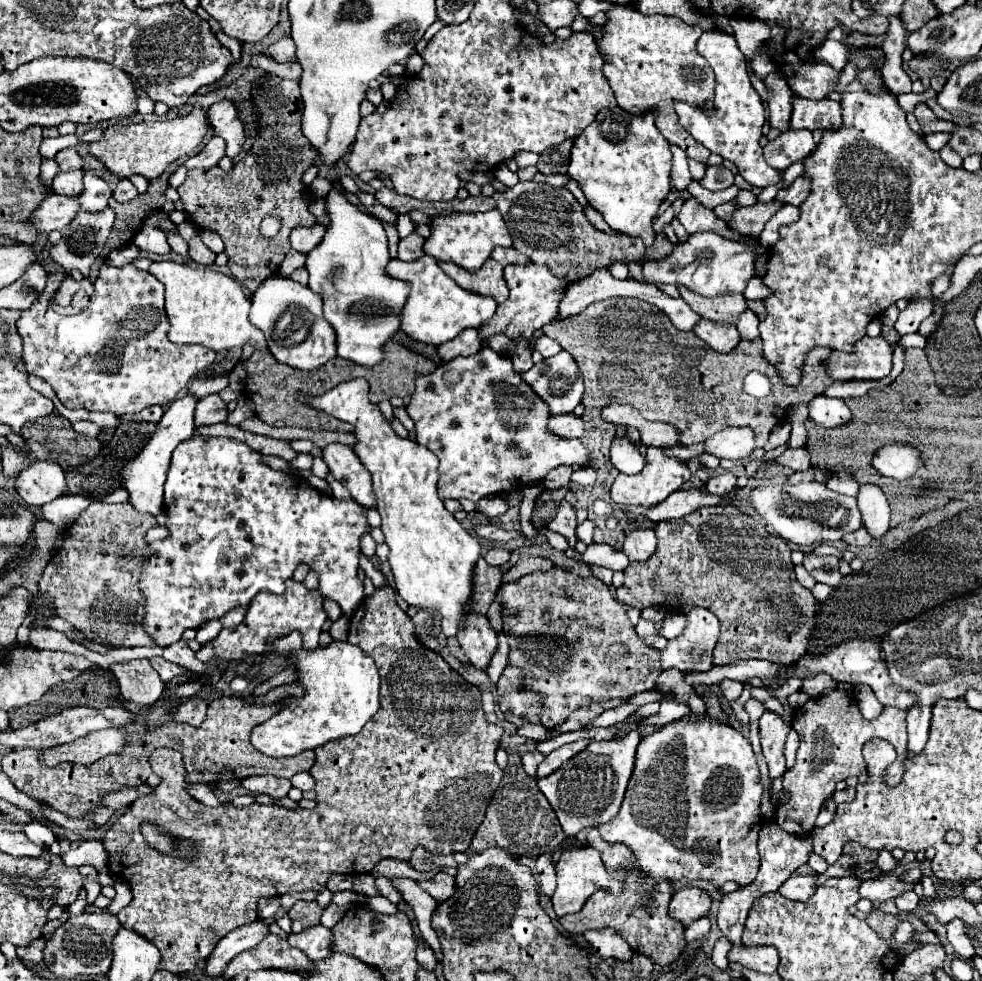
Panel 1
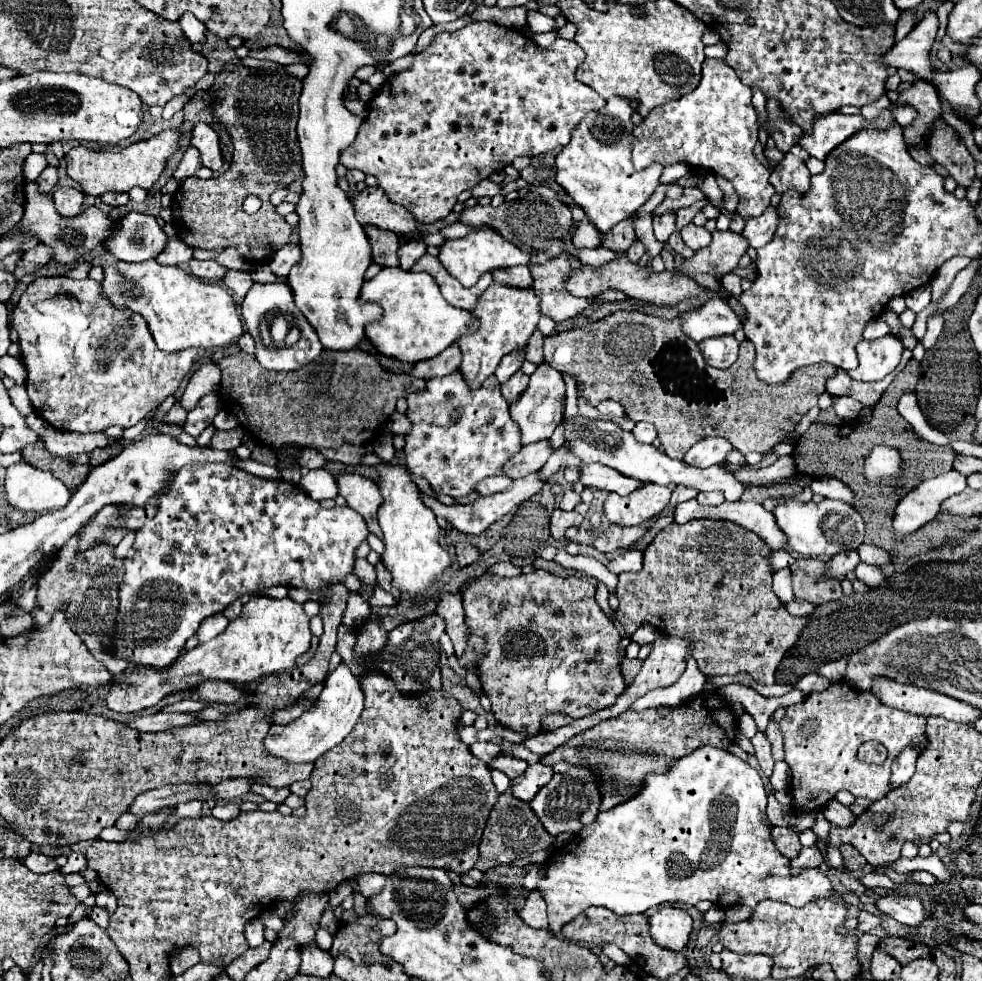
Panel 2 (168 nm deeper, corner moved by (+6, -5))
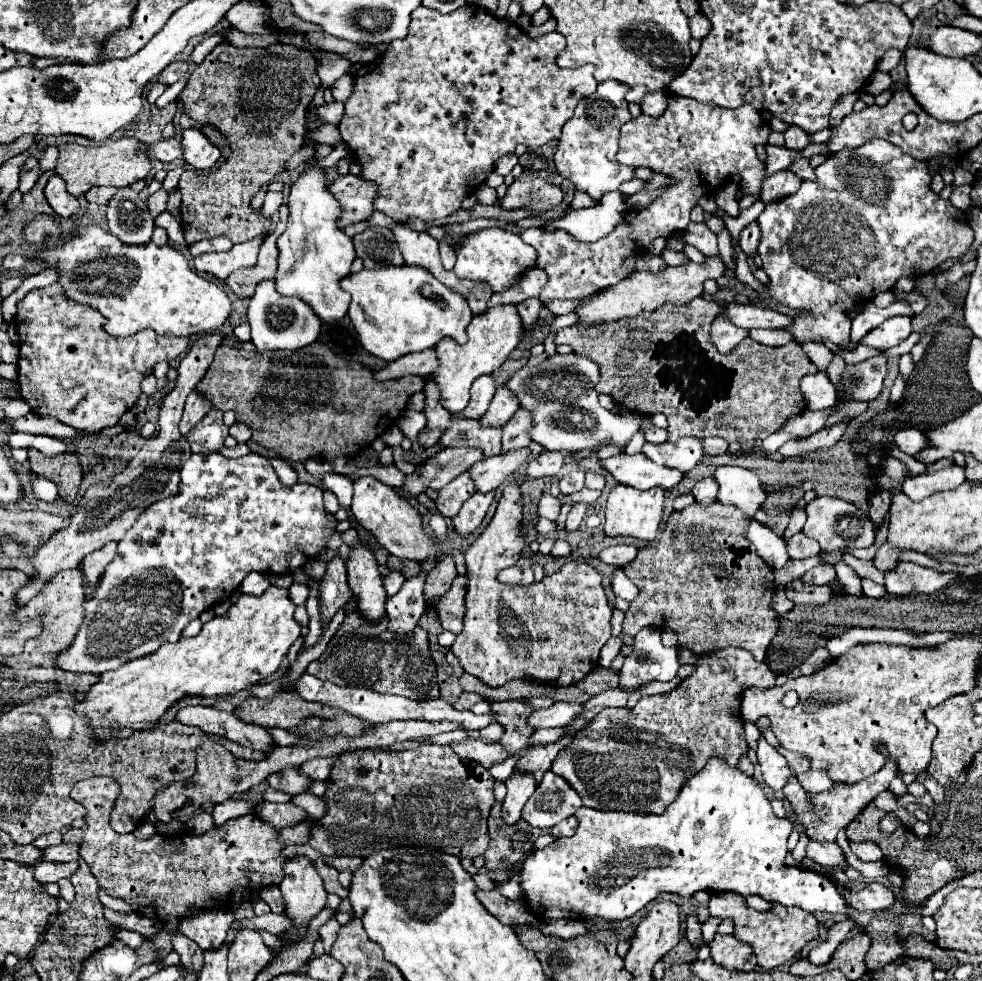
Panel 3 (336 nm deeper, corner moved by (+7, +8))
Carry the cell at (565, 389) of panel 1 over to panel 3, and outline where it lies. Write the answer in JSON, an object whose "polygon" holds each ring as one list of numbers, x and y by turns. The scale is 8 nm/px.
{"polygon":[[519,408,515,412,515,416,511,418,511,424,507,424,507,428,503,428,503,450,501,454,505,452,511,452,511,450,519,450,519,448,527,448,531,444,531,438,527,436,527,428,531,428,531,418,529,418,529,412]]}

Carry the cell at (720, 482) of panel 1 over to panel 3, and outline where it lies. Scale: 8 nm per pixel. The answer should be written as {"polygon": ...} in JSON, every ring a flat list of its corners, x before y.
{"polygon":[[705,478,705,480,701,480,693,486,691,494,695,496,695,502,699,502,703,506,709,506,717,500,717,490,719,490,717,482,713,478]]}

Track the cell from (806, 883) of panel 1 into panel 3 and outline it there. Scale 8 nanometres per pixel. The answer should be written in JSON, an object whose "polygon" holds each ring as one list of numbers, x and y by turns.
{"polygon":[[709,760,707,766,703,768,703,772,695,774,681,790,679,798,669,804,665,808,665,812,661,816,647,816,647,814,633,814,633,812,605,812,605,810,591,810,591,808,585,808,581,806,579,812,575,812,575,818,579,820,579,828,577,828,577,834,571,836,571,838,557,838,551,846,543,848,543,850,533,850,523,862,521,862,521,880,519,880,519,886,523,890,523,896,525,896,525,904,535,912,535,916,539,916,541,920,561,920,561,918,567,918,567,920,577,920,577,918,583,918,583,920,593,920,593,918,599,918,599,920,609,920,609,922,617,922,617,920,625,920,625,918,631,918,633,914,637,914,643,906,647,906,651,900,655,900,659,894,663,892,673,892,673,894,679,894,679,896,685,896,685,898,691,898,695,892,699,890,709,890,709,892,739,892,741,896,761,896,765,898,767,902,777,902,777,904,783,904,783,906,799,906,803,908,805,912,827,912,827,914,845,914,851,922,853,922,853,928,859,928,857,920,853,918,853,914,849,912,847,904,843,902,843,898,839,896,839,890,835,888,835,884,831,884,831,880,827,880,825,876,821,874,815,874,811,870,801,870,801,868,793,868,793,866,787,866,783,860,785,860,785,854,787,854,787,836,791,834,793,830,793,822,789,820,783,820,783,818,777,818,771,810,771,804,767,800,767,796,763,794,763,788,749,776,745,776,743,772,739,772,739,768,731,768,727,764,723,764,723,760]]}

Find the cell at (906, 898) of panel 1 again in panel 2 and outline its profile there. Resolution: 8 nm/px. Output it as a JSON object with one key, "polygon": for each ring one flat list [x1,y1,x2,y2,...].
{"polygon":[[862,909,860,915,858,915,858,921,860,921,858,923,858,931,866,933,866,931,878,927,878,923,882,921,882,915,878,911,866,911,866,909]]}

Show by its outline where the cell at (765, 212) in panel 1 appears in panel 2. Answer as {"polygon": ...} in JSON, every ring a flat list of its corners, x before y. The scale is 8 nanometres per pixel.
{"polygon":[[716,229,716,231,712,233,712,243,710,243,708,247,704,247,704,249,696,251,694,257,690,257,690,259,686,261,684,271,678,271,678,269,676,269,676,273,682,273,682,275,690,275,690,273,694,273,694,271,698,271,698,273,708,273,708,269,712,269,712,265,716,265,716,269,720,269,720,273,730,273,730,271,738,265,740,257,746,253,746,249,748,249,748,239,746,239,744,235,734,233,734,231,730,231,730,229,726,229,726,231,718,231,718,229]]}

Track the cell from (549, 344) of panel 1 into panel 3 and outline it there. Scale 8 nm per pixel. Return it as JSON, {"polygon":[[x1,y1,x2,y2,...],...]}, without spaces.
{"polygon":[[531,298,531,300,525,300,523,304,517,306,517,312,525,324,525,328,531,328,535,322,537,322,537,314,539,314,539,300]]}

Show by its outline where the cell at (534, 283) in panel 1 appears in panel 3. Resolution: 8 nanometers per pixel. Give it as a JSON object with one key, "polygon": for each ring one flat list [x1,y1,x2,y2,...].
{"polygon":[[499,306,499,308,489,308,487,312,473,316,471,324,467,326,467,334,469,334,467,344,459,346,453,340,441,340,435,346,439,368,429,378,439,388,439,402,443,404,443,408,447,408,451,414,463,412,471,398,469,394,471,384,483,374,493,374,509,358,509,354,521,340,521,332,523,332,523,324,517,314,517,308]]}

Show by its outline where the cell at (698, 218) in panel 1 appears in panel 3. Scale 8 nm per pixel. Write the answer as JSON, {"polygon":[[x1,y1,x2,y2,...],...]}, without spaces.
{"polygon":[[691,222,685,230,685,242,691,246,697,246,705,256,719,256,719,248,717,248,717,236,703,224,695,224]]}

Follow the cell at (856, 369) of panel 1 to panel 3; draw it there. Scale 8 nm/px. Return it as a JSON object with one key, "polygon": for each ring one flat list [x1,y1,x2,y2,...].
{"polygon":[[893,316,889,320,885,320,879,328,871,330,861,340,861,344,867,344,867,346,877,348,877,350,887,350,887,348,903,342,911,332,913,332,911,316]]}

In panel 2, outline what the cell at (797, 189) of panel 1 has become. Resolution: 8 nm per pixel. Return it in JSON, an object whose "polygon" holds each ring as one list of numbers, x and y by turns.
{"polygon":[[766,207,766,211,758,217,750,217,746,219,746,225,744,225,744,231,742,235,750,241,750,247,758,249,762,245,766,245,774,231,776,231,776,225,778,225,778,207]]}

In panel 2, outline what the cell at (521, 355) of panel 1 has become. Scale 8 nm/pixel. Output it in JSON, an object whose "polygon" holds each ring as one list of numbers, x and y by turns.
{"polygon":[[520,369,520,371,516,371,516,373,502,385,502,395,506,397,508,403,512,403,512,401,516,401,516,397,526,389,526,385,528,385,528,375]]}

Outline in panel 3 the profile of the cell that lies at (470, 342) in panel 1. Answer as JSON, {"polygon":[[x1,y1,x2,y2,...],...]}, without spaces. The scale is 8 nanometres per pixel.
{"polygon":[[421,350,421,352,413,352,407,354,391,364,387,364,383,370,375,372,375,380,379,382,387,382,387,380,399,380,405,376,421,376,427,378,435,368,439,366,435,350]]}

